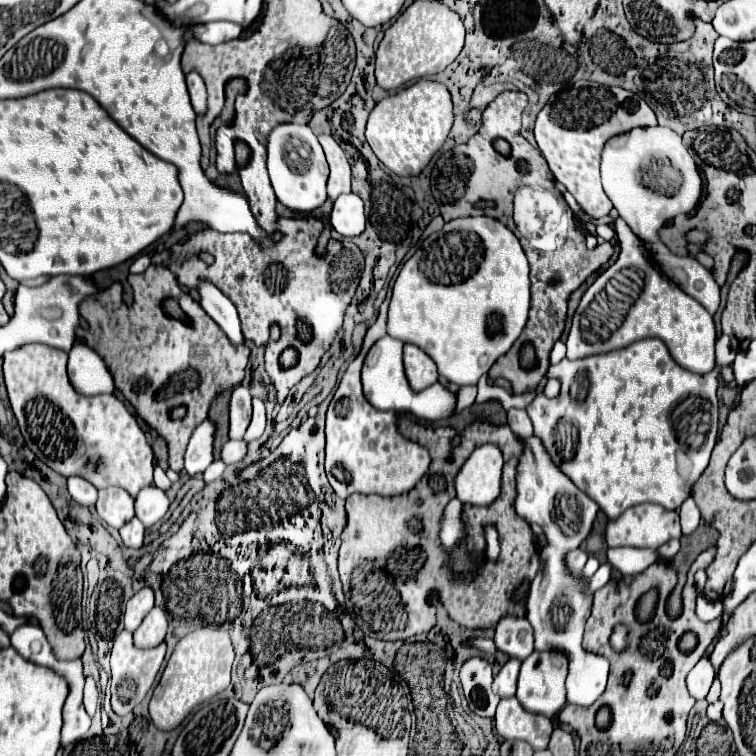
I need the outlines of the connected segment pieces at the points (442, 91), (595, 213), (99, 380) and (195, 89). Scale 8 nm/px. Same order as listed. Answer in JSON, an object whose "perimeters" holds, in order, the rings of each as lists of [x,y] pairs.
{"perimeters":[[[[418,80],[374,106],[366,124],[366,140],[388,170],[398,176],[418,176],[430,158],[442,148],[450,132],[452,118],[450,92],[440,82]]],[[[578,80],[578,90],[572,86],[546,102],[536,118],[534,136],[554,178],[568,188],[588,216],[602,218],[612,210],[612,204],[600,184],[602,146],[608,138],[640,126],[656,126],[656,116],[634,92],[618,86],[606,88],[598,82]]],[[[82,342],[68,352],[68,378],[74,390],[84,396],[108,394],[114,390],[112,376],[102,358]]],[[[192,70],[192,72],[186,74],[186,84],[188,84],[188,92],[190,92],[190,98],[192,98],[194,112],[198,116],[204,116],[206,114],[206,86],[204,86],[202,76]]]]}

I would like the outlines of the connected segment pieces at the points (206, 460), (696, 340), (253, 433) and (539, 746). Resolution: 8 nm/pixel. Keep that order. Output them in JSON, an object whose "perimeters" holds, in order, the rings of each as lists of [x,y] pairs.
{"perimeters":[[[[206,418],[192,432],[192,438],[188,442],[186,456],[184,456],[184,468],[188,476],[202,474],[214,462],[214,434],[216,434],[216,424],[210,418]]],[[[622,218],[614,222],[614,230],[622,244],[622,252],[618,260],[610,268],[606,268],[582,296],[566,340],[566,356],[570,360],[576,360],[600,352],[618,350],[642,338],[660,338],[682,368],[696,374],[710,372],[714,368],[716,334],[712,316],[702,304],[698,304],[662,274],[658,264],[650,260],[650,252],[642,244],[642,238],[634,236],[634,232],[630,232],[630,226],[624,224]]],[[[252,398],[252,407],[252,422],[250,422],[250,426],[246,430],[246,436],[244,436],[246,442],[252,442],[256,438],[260,438],[267,421],[265,403],[260,398]]],[[[516,698],[500,700],[494,716],[496,732],[504,740],[524,740],[534,750],[546,750],[552,734],[552,722],[546,716],[526,712]]]]}

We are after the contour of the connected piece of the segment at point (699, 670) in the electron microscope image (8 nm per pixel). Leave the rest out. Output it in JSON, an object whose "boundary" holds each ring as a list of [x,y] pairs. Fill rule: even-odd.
{"boundary":[[[704,656],[690,672],[688,672],[688,678],[686,678],[686,684],[688,684],[688,692],[692,698],[696,700],[704,700],[712,682],[714,682],[714,668],[708,660],[708,656]]]}

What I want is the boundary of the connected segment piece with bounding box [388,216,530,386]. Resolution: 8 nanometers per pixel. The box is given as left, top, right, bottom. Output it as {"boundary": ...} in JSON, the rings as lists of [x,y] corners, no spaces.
{"boundary":[[[488,216],[460,218],[460,228],[466,232],[476,232],[482,238],[484,260],[478,264],[478,270],[460,284],[434,284],[420,272],[418,264],[422,258],[420,254],[424,252],[416,250],[416,254],[406,260],[392,286],[392,300],[388,310],[388,336],[422,348],[436,362],[438,374],[456,386],[476,384],[478,378],[486,374],[490,366],[510,350],[510,346],[524,330],[530,308],[530,268],[518,238],[502,222],[490,220]]]}

